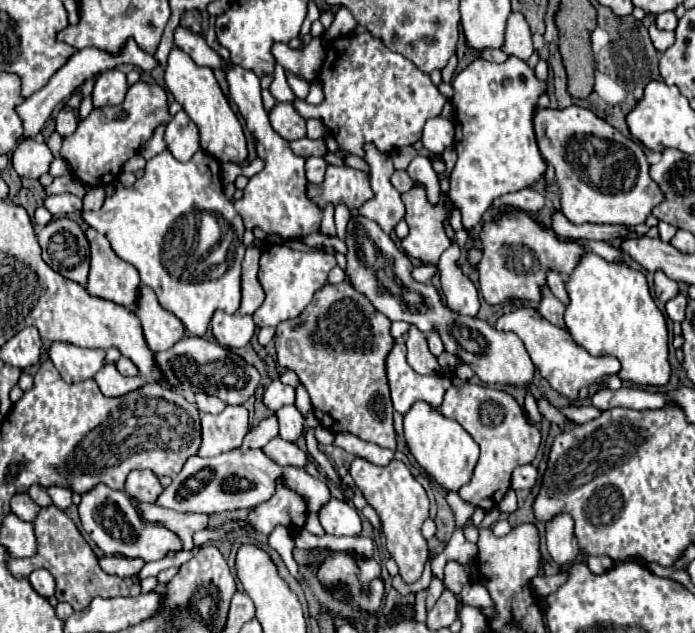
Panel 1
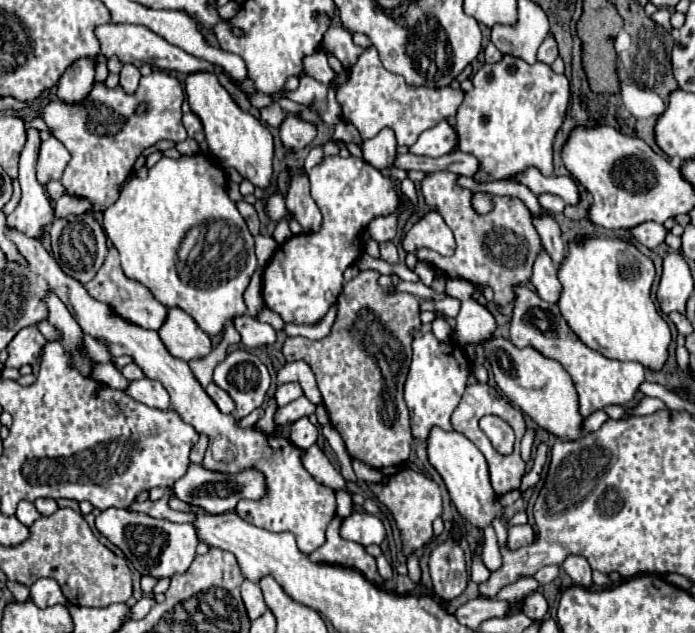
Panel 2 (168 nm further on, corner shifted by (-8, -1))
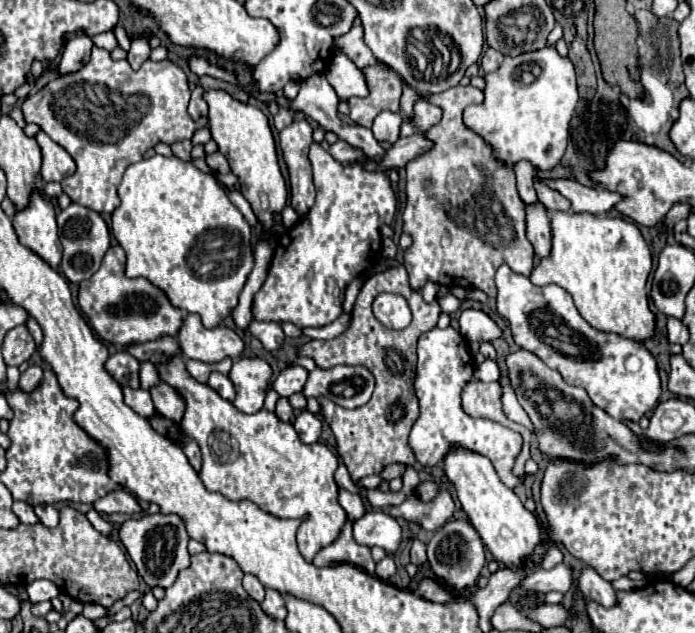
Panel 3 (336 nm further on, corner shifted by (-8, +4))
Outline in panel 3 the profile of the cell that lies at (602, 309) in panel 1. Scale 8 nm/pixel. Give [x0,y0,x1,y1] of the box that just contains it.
[530,213,656,343]

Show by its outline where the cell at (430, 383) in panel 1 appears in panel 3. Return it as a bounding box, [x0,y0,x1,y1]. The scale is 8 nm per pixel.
[410,327,522,489]

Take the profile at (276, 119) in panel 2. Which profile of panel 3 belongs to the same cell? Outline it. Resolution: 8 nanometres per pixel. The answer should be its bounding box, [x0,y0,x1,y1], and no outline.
[274,109,294,131]

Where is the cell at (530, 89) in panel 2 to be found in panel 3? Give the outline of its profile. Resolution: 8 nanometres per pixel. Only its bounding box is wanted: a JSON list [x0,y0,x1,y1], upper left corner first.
[464,47,578,171]

